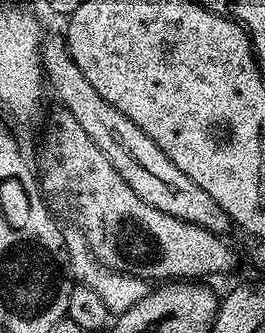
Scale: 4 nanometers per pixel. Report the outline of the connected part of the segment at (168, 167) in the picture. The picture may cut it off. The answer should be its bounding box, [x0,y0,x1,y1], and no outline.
[40,32,233,235]

